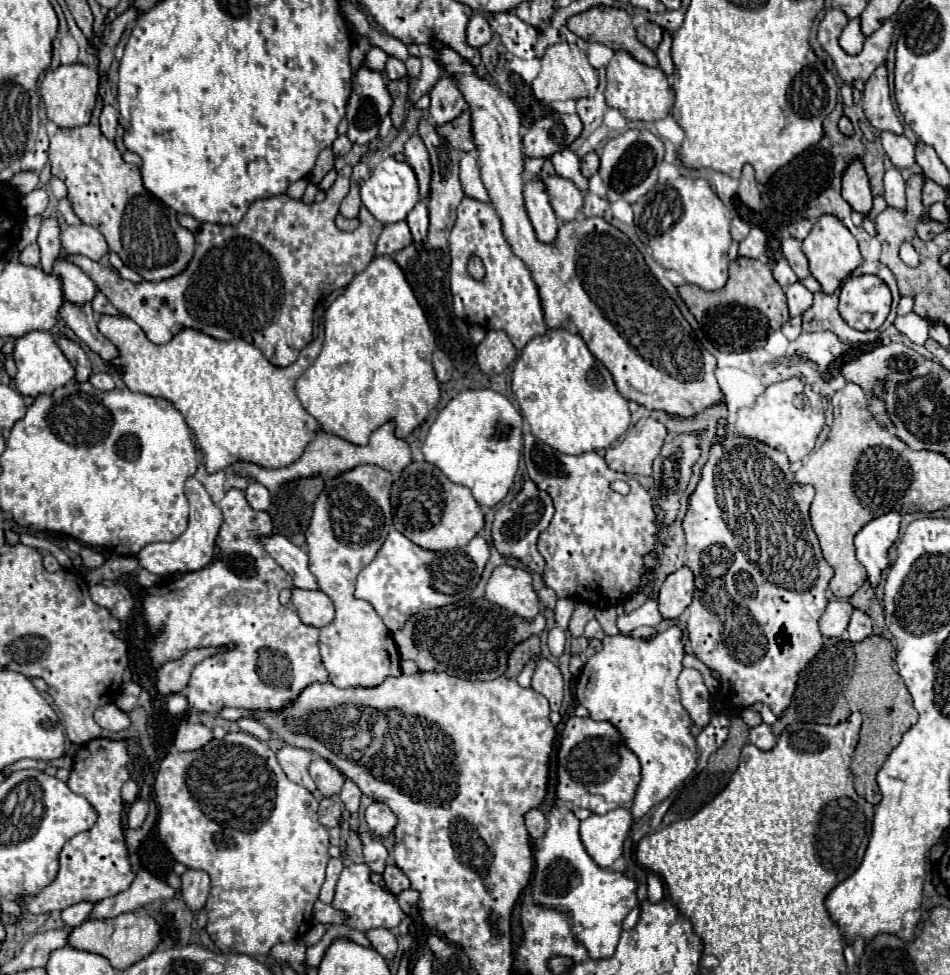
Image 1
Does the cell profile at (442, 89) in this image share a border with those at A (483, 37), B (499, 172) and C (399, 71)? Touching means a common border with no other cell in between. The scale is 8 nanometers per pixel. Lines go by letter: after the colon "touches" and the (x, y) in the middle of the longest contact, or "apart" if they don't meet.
A: apart
B: touches (459, 89)
C: apart

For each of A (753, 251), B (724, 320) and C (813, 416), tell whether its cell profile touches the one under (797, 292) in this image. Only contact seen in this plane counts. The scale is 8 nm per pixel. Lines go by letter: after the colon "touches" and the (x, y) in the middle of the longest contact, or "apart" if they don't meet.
A: apart
B: touches (786, 302)
C: apart

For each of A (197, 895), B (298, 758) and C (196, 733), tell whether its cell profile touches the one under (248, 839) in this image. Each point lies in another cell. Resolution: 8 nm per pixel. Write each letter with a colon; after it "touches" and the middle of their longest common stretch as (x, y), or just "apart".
A: touches (210, 881)
B: touches (288, 777)
C: touches (193, 749)

